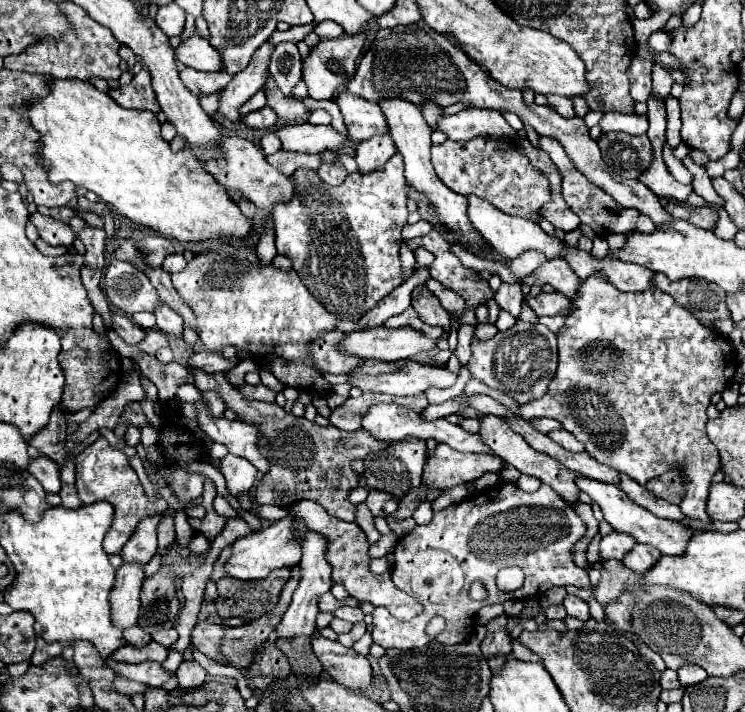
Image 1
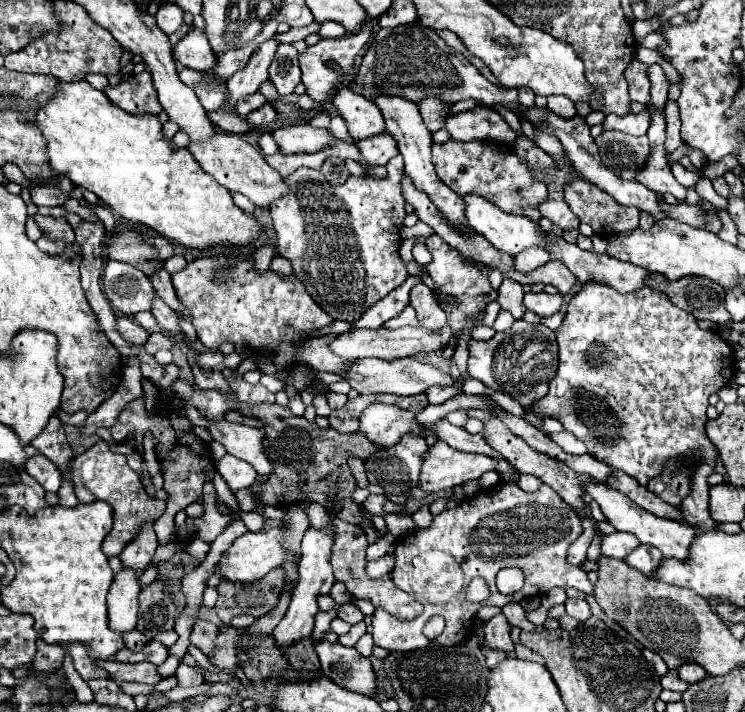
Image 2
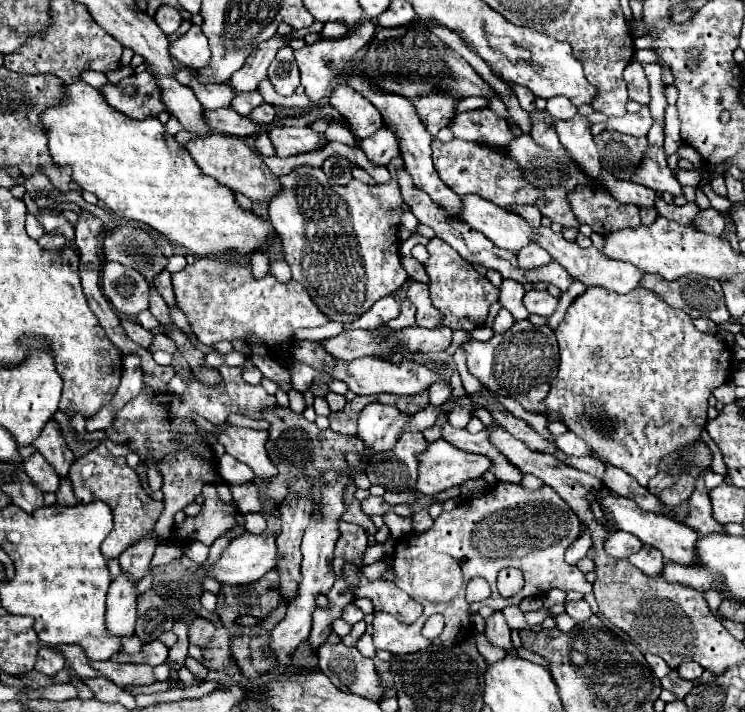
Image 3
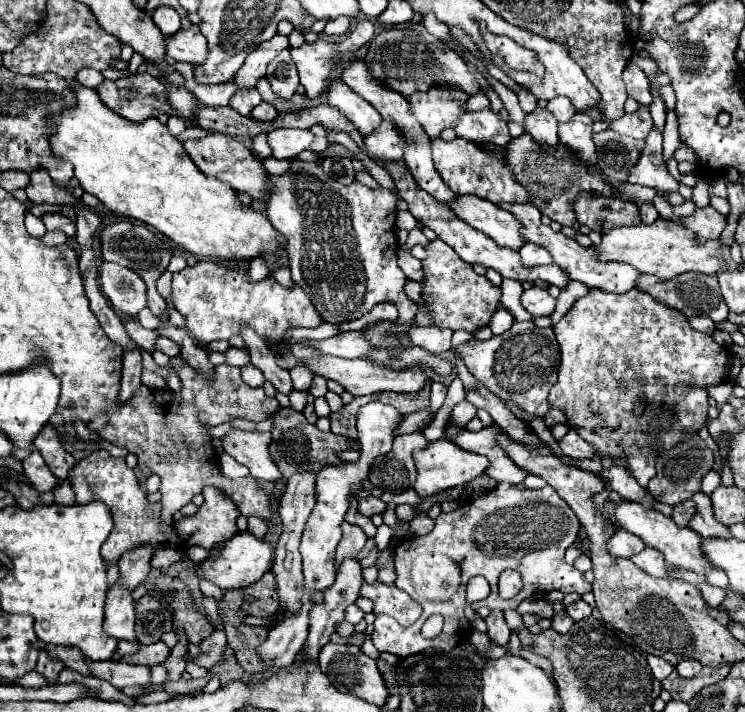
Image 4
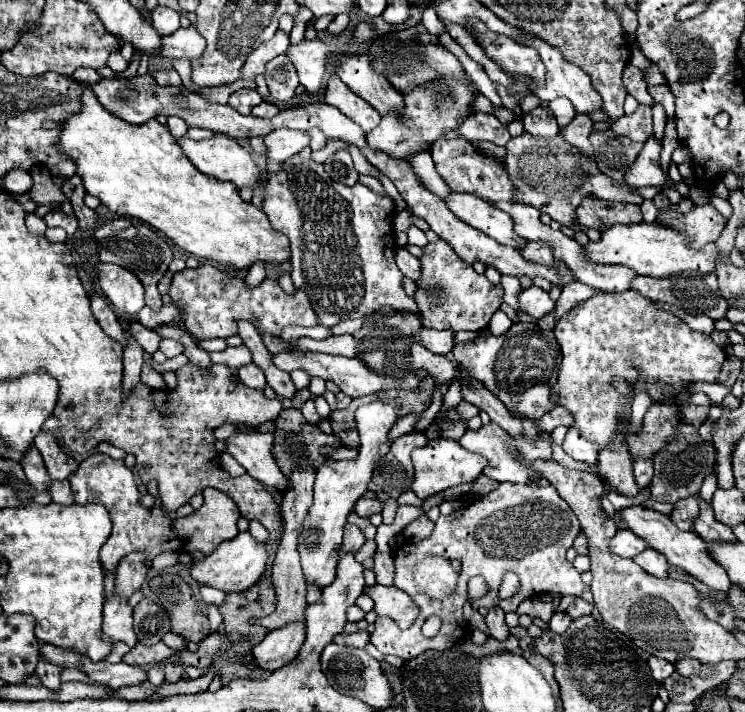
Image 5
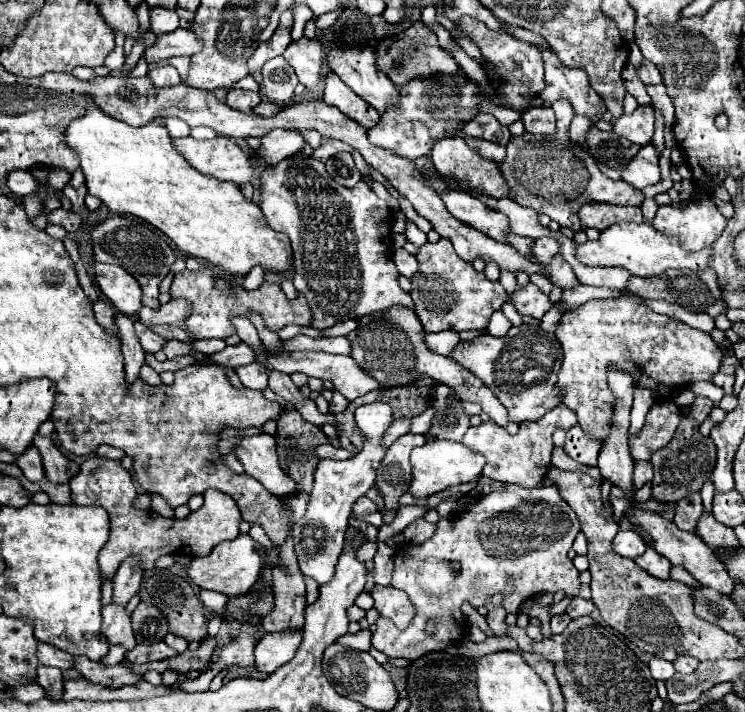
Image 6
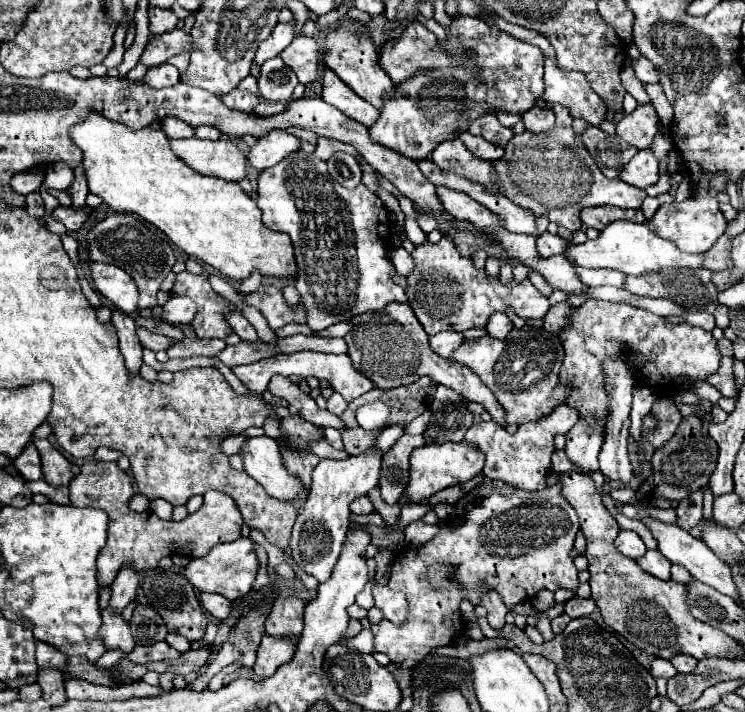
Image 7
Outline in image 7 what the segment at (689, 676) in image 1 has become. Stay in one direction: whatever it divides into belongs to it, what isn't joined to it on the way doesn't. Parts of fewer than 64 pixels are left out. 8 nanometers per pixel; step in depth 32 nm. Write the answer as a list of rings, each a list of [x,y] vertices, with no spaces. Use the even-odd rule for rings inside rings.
[[[680,654],[680,656],[672,656],[670,662],[674,664],[674,668],[676,668],[680,674],[688,674],[688,672],[692,672],[692,670],[696,668],[696,664],[698,664],[698,660],[692,660],[692,656],[684,656],[684,654]]]

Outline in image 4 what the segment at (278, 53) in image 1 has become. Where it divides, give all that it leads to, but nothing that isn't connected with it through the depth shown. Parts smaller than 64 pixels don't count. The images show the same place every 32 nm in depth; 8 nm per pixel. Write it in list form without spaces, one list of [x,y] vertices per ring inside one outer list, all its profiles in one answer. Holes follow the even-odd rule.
[[[284,50],[278,54],[278,58],[274,58],[270,64],[268,64],[268,70],[266,70],[266,80],[270,82],[272,86],[272,92],[282,98],[282,100],[288,100],[294,96],[296,88],[298,88],[298,72],[296,72],[296,66],[290,58],[290,50]]]

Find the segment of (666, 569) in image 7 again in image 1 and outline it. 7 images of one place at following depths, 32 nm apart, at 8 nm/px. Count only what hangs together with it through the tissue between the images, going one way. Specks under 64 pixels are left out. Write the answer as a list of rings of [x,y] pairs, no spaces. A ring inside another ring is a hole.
[[[636,544],[636,548],[632,552],[628,552],[622,562],[630,570],[634,570],[638,574],[644,574],[644,572],[648,572],[648,568],[652,568],[652,564],[656,564],[656,560],[660,556],[662,554],[656,548],[648,548],[646,544]]]

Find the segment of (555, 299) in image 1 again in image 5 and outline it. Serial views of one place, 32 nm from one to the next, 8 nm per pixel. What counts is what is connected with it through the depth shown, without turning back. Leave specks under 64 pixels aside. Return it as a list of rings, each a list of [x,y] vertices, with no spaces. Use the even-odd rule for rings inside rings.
[[[532,284],[530,288],[524,288],[518,292],[518,308],[534,318],[542,318],[550,310],[554,310],[554,302],[550,300],[548,292],[544,292]]]

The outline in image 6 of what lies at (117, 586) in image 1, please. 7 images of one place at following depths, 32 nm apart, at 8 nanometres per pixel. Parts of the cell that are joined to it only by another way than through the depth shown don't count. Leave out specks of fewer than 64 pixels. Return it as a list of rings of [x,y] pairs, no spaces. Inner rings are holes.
[[[108,604],[102,608],[102,636],[108,640],[108,644],[122,644],[126,650],[132,650],[136,646],[132,626],[130,626],[130,616],[126,614],[124,608],[116,604]]]

